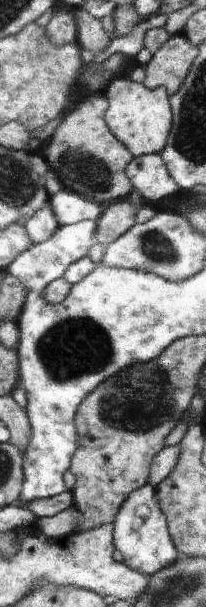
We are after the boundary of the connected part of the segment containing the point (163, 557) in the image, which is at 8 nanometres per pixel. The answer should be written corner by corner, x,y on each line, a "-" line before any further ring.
151,484
141,486
133,492
132,496
121,506
113,524
114,546
122,554
123,562
132,570
145,576
152,576
158,570
170,566
178,558
179,552
172,542
166,516
158,506
156,490

